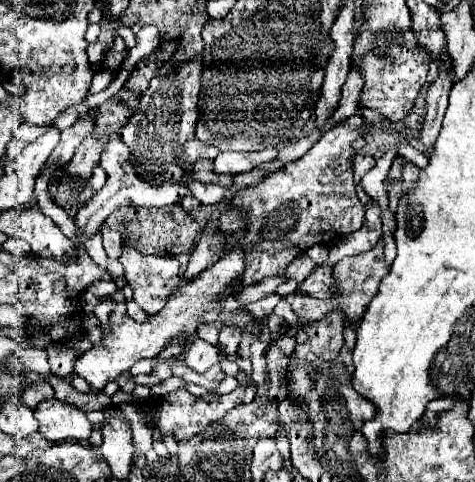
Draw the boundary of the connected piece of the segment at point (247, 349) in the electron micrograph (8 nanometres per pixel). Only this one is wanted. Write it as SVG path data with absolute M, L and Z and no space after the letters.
M265 319L261 321L261 335L243 333L241 345L237 349L237 357L239 359L249 359L251 365L253 365L253 371L251 371L251 383L247 381L247 375L243 371L239 371L237 381L239 381L241 387L247 387L247 385L259 387L259 385L265 383L265 379L267 379L267 357L265 357L265 351L267 351L269 341L271 341L271 337L269 337L269 329L267 329Z

